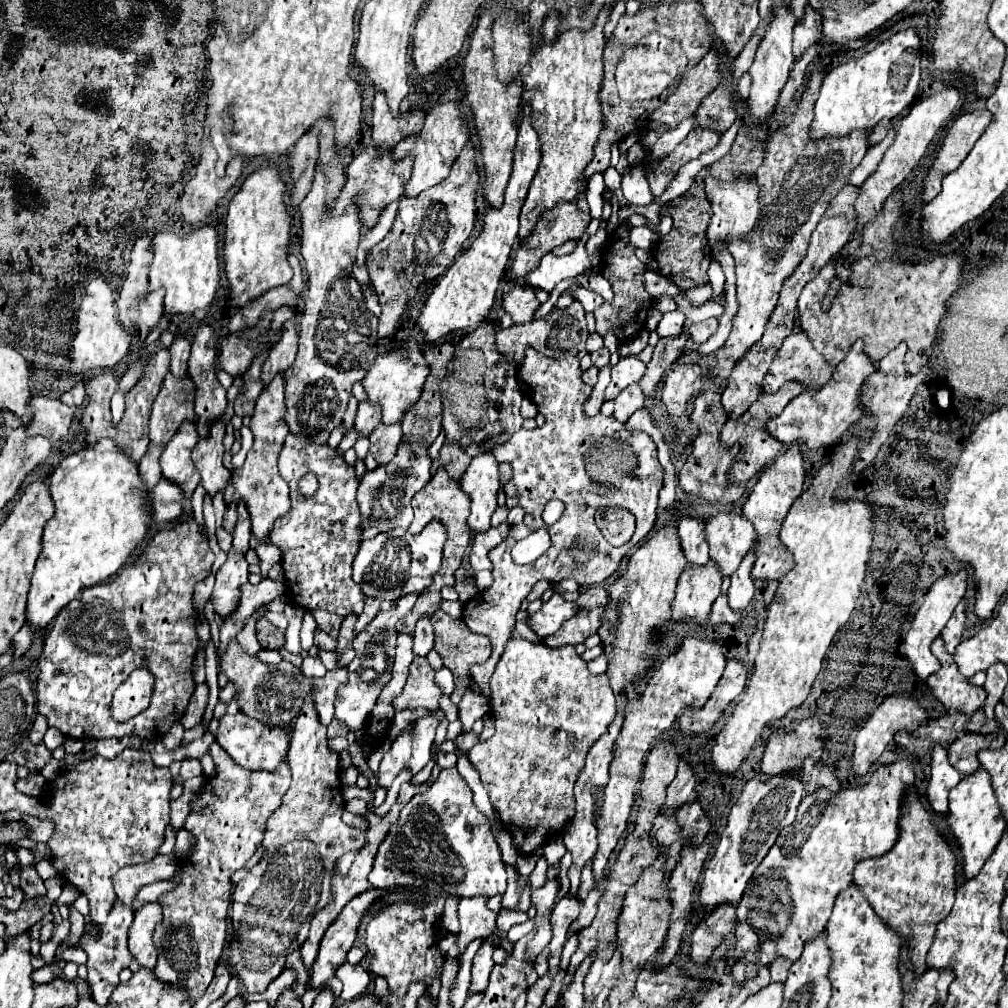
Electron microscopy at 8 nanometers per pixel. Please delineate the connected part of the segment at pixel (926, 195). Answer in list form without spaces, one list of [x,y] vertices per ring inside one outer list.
[[[973,111],[973,113],[961,115],[951,125],[933,165],[929,167],[929,173],[923,185],[921,203],[931,201],[939,193],[941,179],[961,165],[961,161],[973,149],[975,141],[981,137],[987,125],[989,125],[989,111]]]

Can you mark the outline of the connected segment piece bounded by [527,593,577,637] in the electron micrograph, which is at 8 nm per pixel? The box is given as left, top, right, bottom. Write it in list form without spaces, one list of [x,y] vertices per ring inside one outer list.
[[[553,595],[543,607],[527,619],[527,627],[537,635],[537,637],[549,637],[555,633],[563,621],[573,617],[577,613],[577,605],[565,601],[561,595]]]

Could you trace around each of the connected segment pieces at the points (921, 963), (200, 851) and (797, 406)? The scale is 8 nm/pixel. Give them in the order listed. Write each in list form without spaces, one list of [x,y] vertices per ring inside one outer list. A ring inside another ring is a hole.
[[[911,789],[903,803],[899,821],[899,841],[895,847],[873,859],[859,861],[853,871],[853,885],[857,885],[873,911],[889,925],[897,935],[907,939],[909,959],[915,975],[925,973],[925,953],[933,941],[935,925],[949,915],[955,899],[955,855],[939,831],[931,823],[929,809],[919,801],[919,795]]]
[[[285,761],[275,771],[227,771],[217,767],[217,773],[207,779],[199,795],[191,801],[191,813],[183,829],[195,837],[195,847],[191,855],[183,859],[187,867],[175,871],[175,875],[181,877],[177,887],[157,901],[163,909],[163,919],[153,933],[153,945],[157,947],[155,977],[167,985],[183,987],[191,1003],[203,997],[209,987],[227,939],[231,875],[241,869],[261,845],[265,823],[281,805],[289,781],[291,769]]]
[[[855,341],[847,357],[835,367],[829,383],[825,383],[817,393],[803,391],[801,395],[797,395],[793,401],[789,401],[789,405],[783,409],[779,417],[769,419],[765,423],[765,431],[781,443],[805,443],[809,449],[833,447],[841,443],[843,433],[861,417],[853,401],[857,401],[857,389],[861,389],[865,377],[869,377],[873,369],[873,363],[863,353],[863,341]]]

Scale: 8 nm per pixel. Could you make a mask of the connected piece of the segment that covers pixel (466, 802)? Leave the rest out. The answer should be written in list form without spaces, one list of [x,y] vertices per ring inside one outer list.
[[[455,767],[443,769],[439,779],[425,793],[415,793],[413,799],[401,809],[399,819],[389,827],[387,837],[377,849],[373,869],[369,873],[369,883],[379,889],[389,889],[399,885],[423,887],[433,895],[447,893],[457,897],[477,897],[477,895],[493,897],[505,893],[507,871],[501,861],[499,847],[493,839],[487,817],[475,807],[473,793]]]

